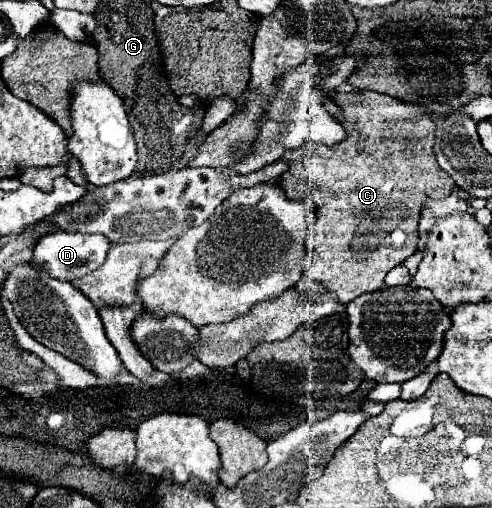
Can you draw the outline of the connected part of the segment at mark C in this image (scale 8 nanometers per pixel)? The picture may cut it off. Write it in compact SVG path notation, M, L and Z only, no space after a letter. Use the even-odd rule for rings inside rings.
M340 91L334 93L334 101L344 109L340 123L348 137L334 147L304 143L294 151L286 151L282 159L290 163L290 171L280 177L280 183L290 199L306 199L314 205L316 219L308 235L308 263L304 275L318 281L340 303L348 303L362 293L384 287L386 273L416 251L416 227L422 203L428 197L446 197L456 187L454 179L438 165L432 149L436 123L428 115L418 113L414 105L376 91Z

